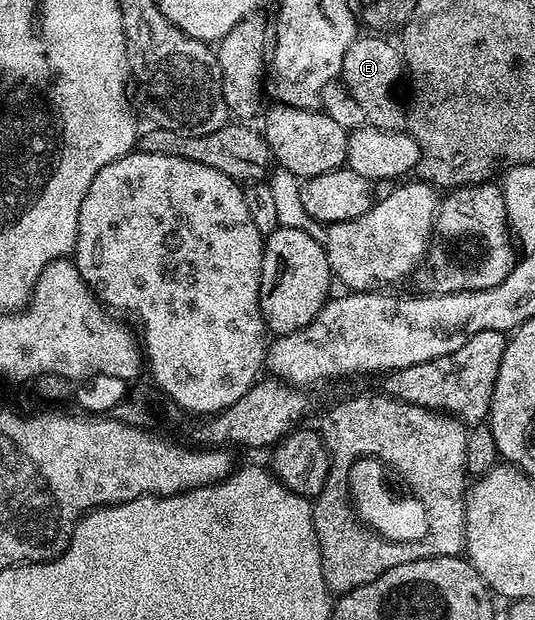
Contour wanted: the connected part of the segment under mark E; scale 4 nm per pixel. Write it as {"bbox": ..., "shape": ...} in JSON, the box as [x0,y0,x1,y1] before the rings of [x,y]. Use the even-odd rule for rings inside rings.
{"bbox":[339,34,408,132],"shape":[[[360,34],[346,51],[339,79],[348,87],[350,94],[354,94],[354,102],[362,106],[364,119],[371,127],[402,132],[408,126],[408,113],[402,107],[402,100],[400,104],[396,97],[396,87],[405,76],[406,65],[401,49],[391,39]]]}

